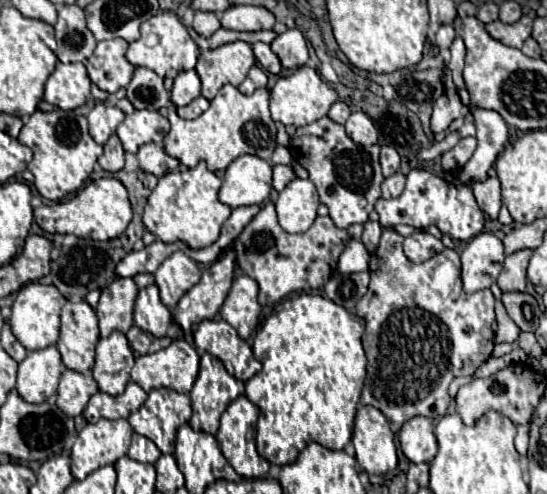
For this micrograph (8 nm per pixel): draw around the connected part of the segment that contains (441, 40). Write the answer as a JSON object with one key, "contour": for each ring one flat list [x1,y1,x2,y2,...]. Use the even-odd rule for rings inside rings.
{"contour":[[452,24,440,26,440,30,436,32,435,46,439,49,449,49,452,40,454,40,454,28,452,28]]}

